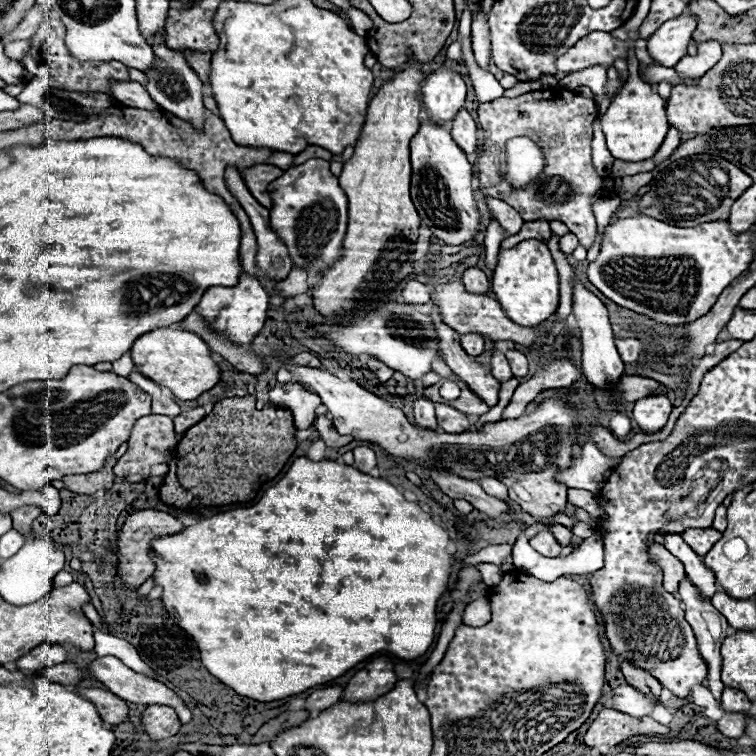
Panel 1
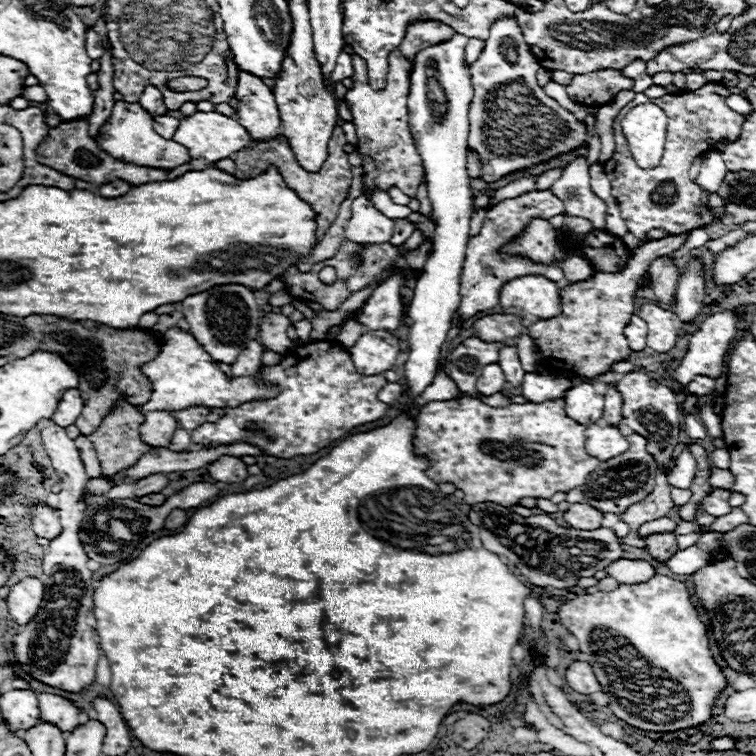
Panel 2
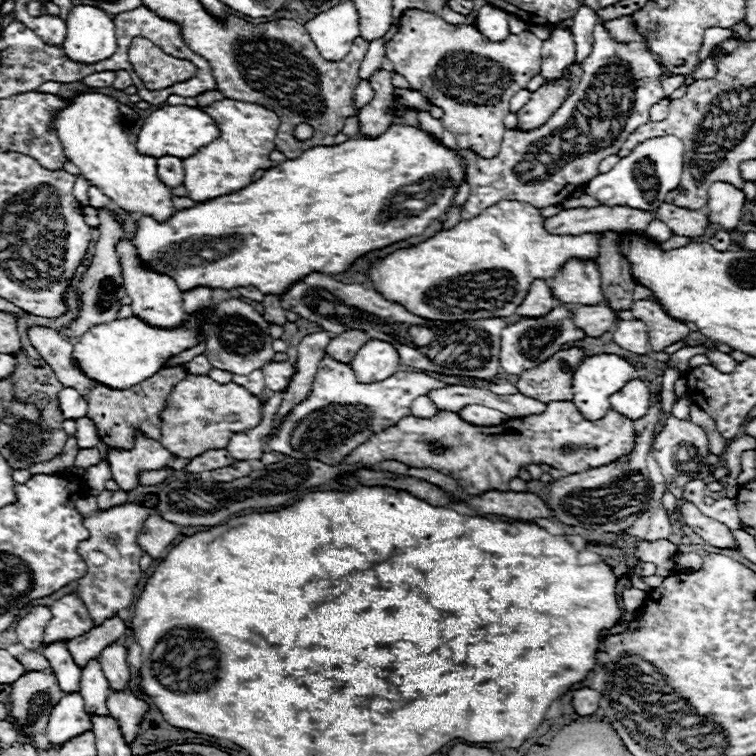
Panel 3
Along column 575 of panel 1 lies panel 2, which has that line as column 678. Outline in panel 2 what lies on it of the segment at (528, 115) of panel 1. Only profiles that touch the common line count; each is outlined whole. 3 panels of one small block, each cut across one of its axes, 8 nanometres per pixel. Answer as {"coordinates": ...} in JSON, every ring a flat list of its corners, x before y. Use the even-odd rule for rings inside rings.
{"coordinates":[[710,82,694,92,680,92,680,94,666,94,662,98,648,98,644,94,636,94,632,102,628,102,618,116,614,118,614,142,616,150,610,160,604,162,604,172,612,180,612,196,618,200,622,218,628,226,628,230,636,236,646,236,648,230,652,228,666,228,670,234,682,234,692,228,704,226,712,222,712,216,706,212,702,218,698,218,698,204,700,204,700,194,698,186,690,186,688,170,692,162,702,156,704,152,716,148,718,142,736,142,742,132,742,122,744,118,740,114,732,114,732,110,726,106,726,98,732,92,718,82],[652,102,660,106,668,118,668,134,666,134,666,146,664,146,664,156,660,164,652,170,642,170,630,150,624,150,622,143,627,143,620,122,622,118,638,104]]}

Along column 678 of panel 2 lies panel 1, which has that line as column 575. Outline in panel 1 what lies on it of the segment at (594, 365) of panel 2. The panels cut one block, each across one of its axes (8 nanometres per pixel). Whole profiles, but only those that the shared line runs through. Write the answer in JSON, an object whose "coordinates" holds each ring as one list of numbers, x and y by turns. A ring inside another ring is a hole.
{"coordinates":[[568,232,568,234,560,236,560,240,558,240,558,246,560,246,560,250,562,250,562,252,570,254,570,252,574,252,574,248,578,246,578,238,576,238,572,232]]}

